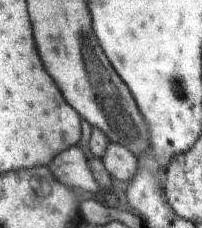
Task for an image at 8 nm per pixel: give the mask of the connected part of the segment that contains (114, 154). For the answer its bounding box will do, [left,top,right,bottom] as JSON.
[102,142,138,182]

